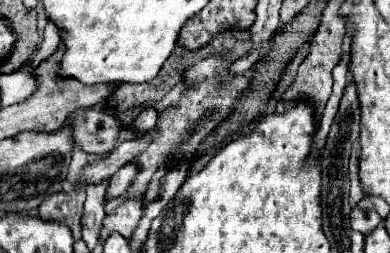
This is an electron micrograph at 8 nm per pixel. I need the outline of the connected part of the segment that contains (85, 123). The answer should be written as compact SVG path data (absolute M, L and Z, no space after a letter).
M80 110L68 118L74 144L88 154L108 154L118 138L118 118L106 110Z

